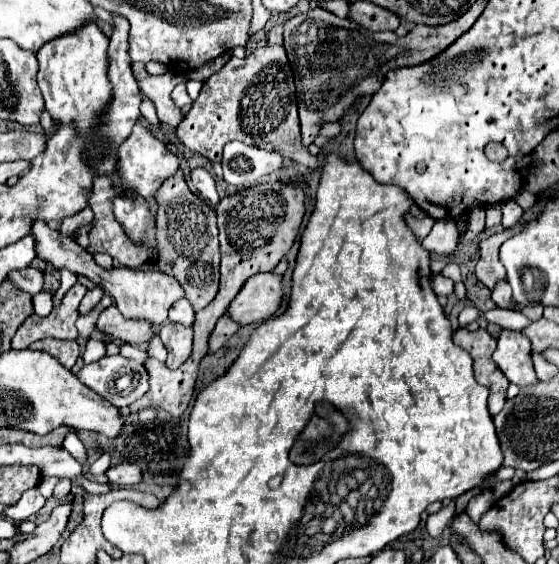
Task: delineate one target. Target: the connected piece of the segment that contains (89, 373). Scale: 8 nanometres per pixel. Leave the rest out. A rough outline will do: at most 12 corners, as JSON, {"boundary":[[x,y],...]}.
{"boundary":[[105,355],[77,373],[115,407],[129,407],[149,383],[119,387],[119,377],[135,363]]}

